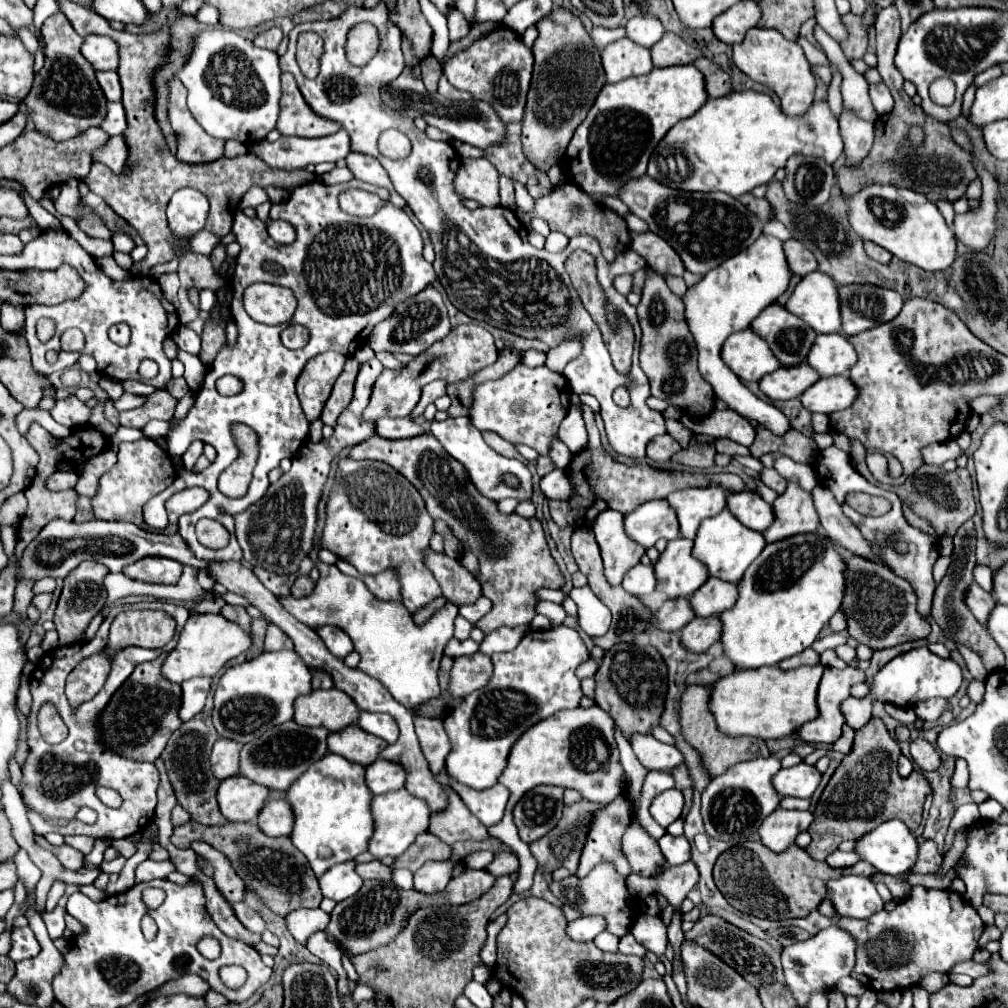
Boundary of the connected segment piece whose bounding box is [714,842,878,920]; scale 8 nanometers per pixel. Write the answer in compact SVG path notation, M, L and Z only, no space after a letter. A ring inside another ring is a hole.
M742 842L722 852L714 866L714 882L724 894L728 904L736 910L768 920L804 918L826 898L826 884L832 878L842 878L846 874L856 874L870 878L878 870L868 866L868 862L856 862L850 868L830 868L826 862L818 862L808 856L808 852L796 844L788 850L776 854L768 850L762 842Z

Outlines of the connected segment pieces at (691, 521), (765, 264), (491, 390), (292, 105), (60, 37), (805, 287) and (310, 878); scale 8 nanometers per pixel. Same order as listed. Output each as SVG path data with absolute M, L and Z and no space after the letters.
M718 486L712 488L684 488L668 494L668 504L676 512L680 532L684 538L694 538L698 524L704 518L718 516L726 508L726 492Z
M762 234L752 246L748 246L748 250L728 258L726 262L710 270L700 282L690 286L686 296L682 298L686 306L684 310L686 322L698 348L698 368L702 378L712 384L718 400L722 400L728 408L732 408L740 416L758 422L774 436L784 436L790 430L788 418L770 402L764 402L758 396L754 396L740 382L740 378L736 378L736 374L732 374L732 370L724 366L720 358L720 348L730 334L750 328L750 322L764 308L776 302L776 298L788 288L788 280L790 280L790 270L786 264L786 256L782 252L782 242L778 238Z
M544 364L536 368L518 366L504 378L488 380L476 388L470 420L478 430L492 430L512 444L522 442L538 454L550 454L558 426L570 408L570 394L568 380Z
M282 74L282 98L280 98L280 116L276 122L276 130L282 136L302 136L302 138L320 138L328 136L340 126L334 122L328 122L324 118L316 118L312 110L308 110L308 104L304 102L296 80L292 74Z
M62 12L50 16L44 22L42 36L46 42L46 60L36 72L32 90L22 100L22 104L26 104L28 116L36 128L52 134L52 138L60 142L74 138L90 126L98 126L106 114L106 98L96 82L92 66L80 54L82 38L72 30L72 24Z
M810 272L794 288L786 310L802 318L816 334L830 334L840 330L840 304L836 284L826 274Z
M190 820L182 826L176 826L170 836L170 842L176 848L190 848L190 844L194 840L208 842L210 846L214 846L216 850L226 854L226 858L230 860L236 874L244 880L246 888L254 888L254 880L256 880L258 898L274 914L284 916L290 910L296 910L302 906L304 908L318 908L320 906L322 892L318 886L318 878L314 876L304 854L294 848L294 844L290 842L288 836L270 838L270 836L262 834L262 830L252 822L244 822L244 824L228 822L224 826L204 826L194 820Z

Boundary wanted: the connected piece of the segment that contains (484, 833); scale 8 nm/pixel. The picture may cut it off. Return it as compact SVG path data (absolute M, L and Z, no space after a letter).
M444 786L444 790L450 796L450 804L444 812L440 814L432 814L432 822L428 826L428 832L438 836L442 842L446 844L454 844L458 840L486 840L488 838L488 828L482 826L464 806L464 802L460 802L460 798L456 798L456 794L452 794L452 790L448 790L448 786Z

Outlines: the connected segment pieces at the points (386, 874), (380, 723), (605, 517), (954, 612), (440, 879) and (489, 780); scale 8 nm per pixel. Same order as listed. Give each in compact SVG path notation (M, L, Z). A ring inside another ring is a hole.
M374 860L374 862L366 862L366 864L358 864L358 866L356 866L356 874L358 874L362 880L370 880L370 878L390 880L392 870L390 870L390 866Z
M360 710L358 716L358 726L386 742L396 742L398 738L398 722L390 714L374 714L374 712L364 712Z
M608 508L600 512L592 526L592 532L602 552L606 580L612 586L618 586L622 582L622 576L640 562L646 550L624 534L624 514L618 510Z
M968 520L954 534L952 566L950 566L948 574L942 578L942 582L936 586L934 604L932 604L932 618L942 628L942 632L946 634L948 640L952 640L956 644L964 644L970 650L974 650L976 654L980 654L986 670L992 672L992 670L1004 668L1004 654L996 646L996 642L992 642L992 636L988 634L988 630L984 626L980 626L980 622L976 622L976 618L972 616L972 612L968 610L968 604L966 604L966 594L968 594L968 588L972 586L972 568L976 564L974 550L976 550L976 532L974 532L972 520Z
M426 862L414 872L414 890L422 894L434 894L446 888L452 876L454 862Z
M564 624L554 630L530 630L520 644L502 654L494 654L494 674L488 686L468 694L464 702L444 718L452 750L446 758L446 772L460 784L486 790L496 784L508 758L508 750L532 724L566 708L576 708L582 690L574 670L590 660L578 630Z

